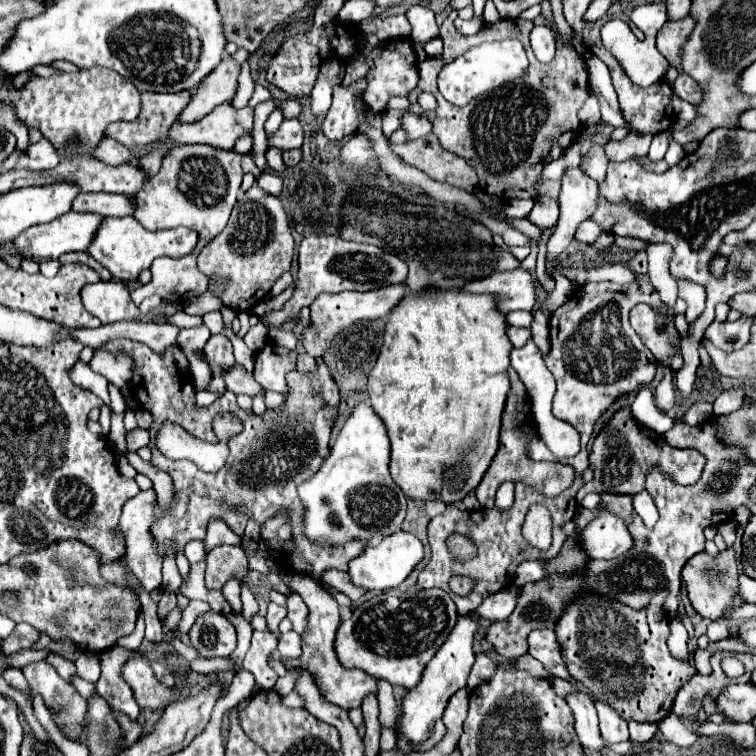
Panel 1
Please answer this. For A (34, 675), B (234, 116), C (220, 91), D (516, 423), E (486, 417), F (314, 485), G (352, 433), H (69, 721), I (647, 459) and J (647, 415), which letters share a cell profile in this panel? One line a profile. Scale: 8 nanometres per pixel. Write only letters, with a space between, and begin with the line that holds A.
A H
B
C
D
E
F G
I
J

